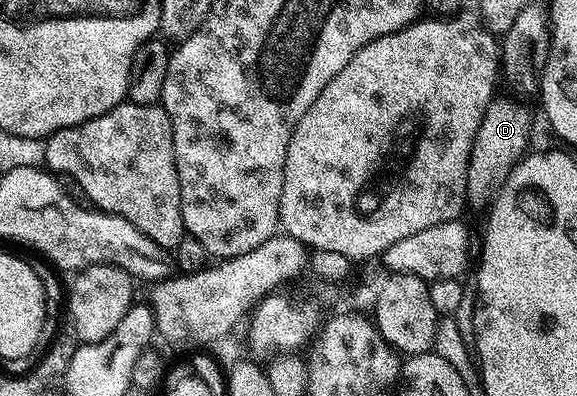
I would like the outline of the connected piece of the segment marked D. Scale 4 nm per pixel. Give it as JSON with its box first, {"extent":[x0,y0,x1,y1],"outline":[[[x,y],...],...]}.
{"extent":[466,98,532,208],"outline":[[[493,98],[485,109],[485,117],[481,117],[481,125],[473,141],[473,149],[469,153],[466,202],[468,208],[490,208],[491,200],[503,188],[503,182],[509,177],[509,173],[517,166],[519,160],[528,154],[532,146],[531,111],[525,104],[518,103],[523,101],[515,99]]]}

